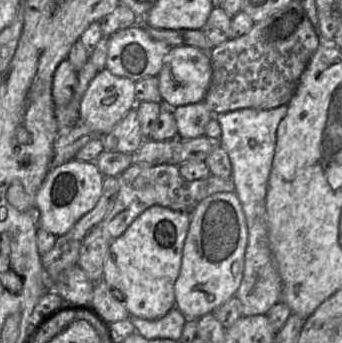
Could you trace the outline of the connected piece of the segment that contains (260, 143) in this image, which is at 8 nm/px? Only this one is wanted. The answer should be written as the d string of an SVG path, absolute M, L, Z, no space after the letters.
M281 105L274 109L244 108L215 115L221 126L221 136L217 144L228 154L235 193L241 202L248 229L243 278L235 293L240 301L243 316L266 315L270 308L281 300L282 282L268 237L266 194L277 129L287 111L288 106Z

